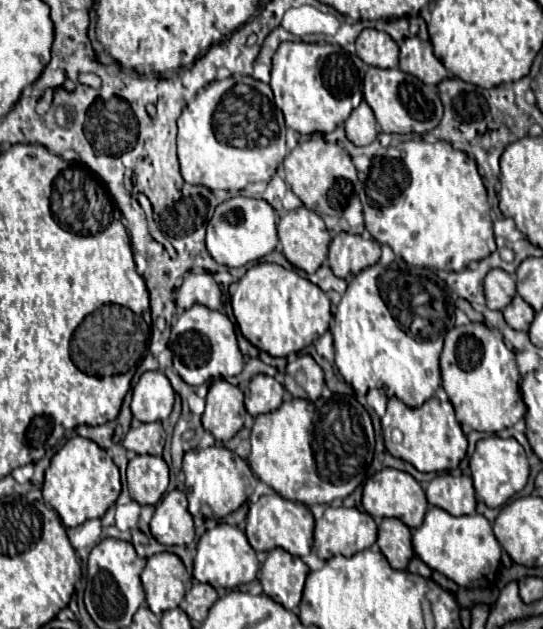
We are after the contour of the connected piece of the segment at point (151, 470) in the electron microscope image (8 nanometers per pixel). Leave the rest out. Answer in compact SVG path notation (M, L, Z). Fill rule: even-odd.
M133 456L126 470L129 494L141 506L157 504L169 485L169 468L161 456Z

